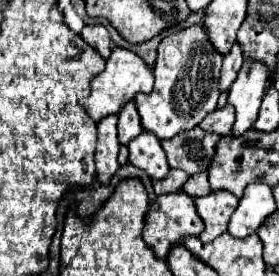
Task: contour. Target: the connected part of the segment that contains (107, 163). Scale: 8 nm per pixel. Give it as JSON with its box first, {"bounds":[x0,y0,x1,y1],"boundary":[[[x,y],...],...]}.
{"bounds":[95,117,119,185],"boundary":[[[105,117],[99,125],[99,139],[97,139],[97,153],[95,153],[95,163],[97,163],[97,181],[101,185],[109,185],[111,177],[117,173],[119,163],[117,163],[117,153],[119,153],[119,143],[117,143],[117,117]]]}

